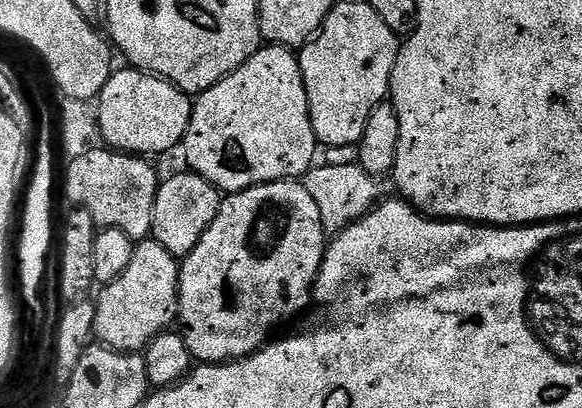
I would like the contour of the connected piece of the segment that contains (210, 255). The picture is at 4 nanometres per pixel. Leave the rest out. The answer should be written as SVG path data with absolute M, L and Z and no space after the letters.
M277 180L267 184L257 184L246 188L243 192L229 193L223 199L212 226L208 226L204 238L200 238L200 242L196 242L196 250L192 250L185 256L178 270L178 320L182 337L191 357L204 364L224 364L227 360L239 360L245 356L251 356L277 333L274 331L281 324L288 323L293 316L298 316L306 307L311 307L314 284L318 281L318 272L322 269L322 259L326 253L327 243L328 235L324 226L321 225L319 207L316 206L315 198L308 194L308 190L305 189L302 182Z

